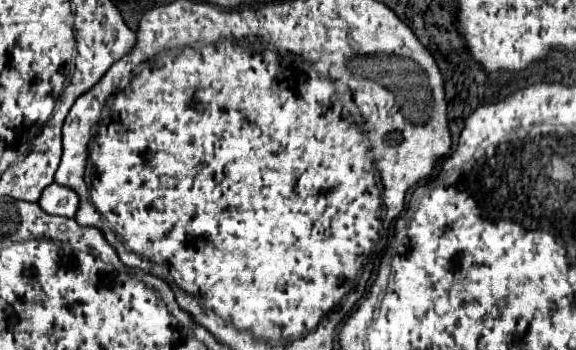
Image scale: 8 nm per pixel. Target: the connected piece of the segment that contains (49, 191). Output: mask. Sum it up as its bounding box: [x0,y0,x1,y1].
[38,183,78,217]

